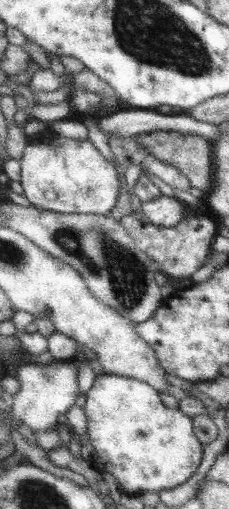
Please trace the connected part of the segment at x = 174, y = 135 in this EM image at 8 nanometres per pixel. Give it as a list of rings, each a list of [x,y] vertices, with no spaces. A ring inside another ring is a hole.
[[[155,131],[133,136],[139,146],[143,146],[149,155],[163,163],[175,166],[189,181],[191,188],[199,189],[204,194],[213,185],[213,163],[211,144],[197,135],[187,135],[175,131]]]

